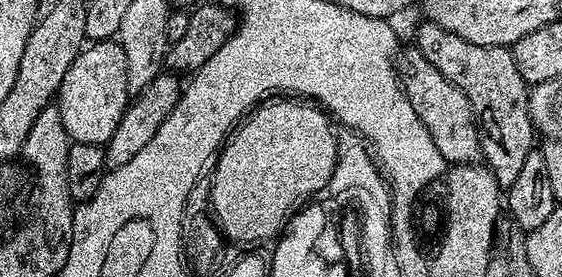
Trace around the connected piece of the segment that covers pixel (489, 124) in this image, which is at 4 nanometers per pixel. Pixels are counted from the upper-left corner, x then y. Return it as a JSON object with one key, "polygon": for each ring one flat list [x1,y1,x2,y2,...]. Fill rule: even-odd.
{"polygon":[[429,21,423,22,418,31,416,46,448,81,455,83,468,97,480,132,480,155,485,166,496,177,498,186,508,189,516,181,528,153,535,150,536,128,530,119,530,93,520,69,516,69,514,53,508,47,472,45,464,37,456,37,448,29],[486,158,486,159,485,159]]}

